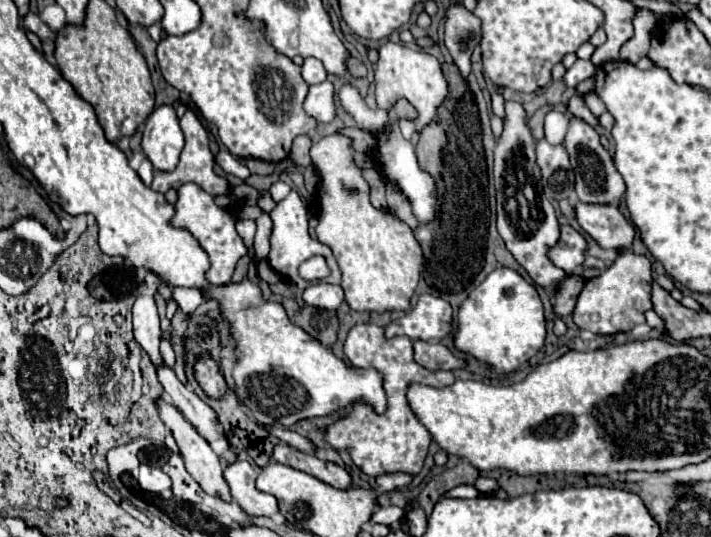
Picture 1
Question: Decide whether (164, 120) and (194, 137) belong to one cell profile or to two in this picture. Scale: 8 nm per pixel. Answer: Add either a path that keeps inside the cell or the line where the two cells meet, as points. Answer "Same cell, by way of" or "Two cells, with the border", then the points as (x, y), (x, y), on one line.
Two cells, with the border (154, 171), (173, 172), (179, 163), (180, 153), (184, 146), (184, 134), (181, 130), (179, 119)

